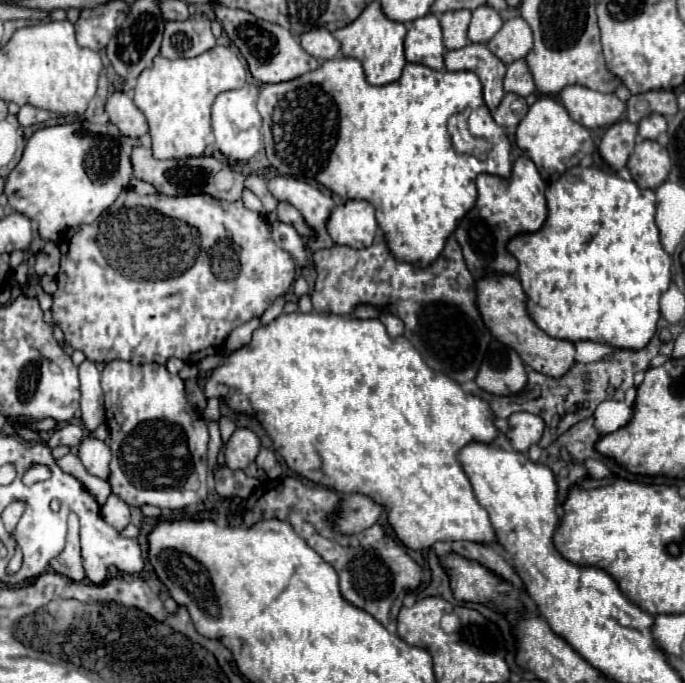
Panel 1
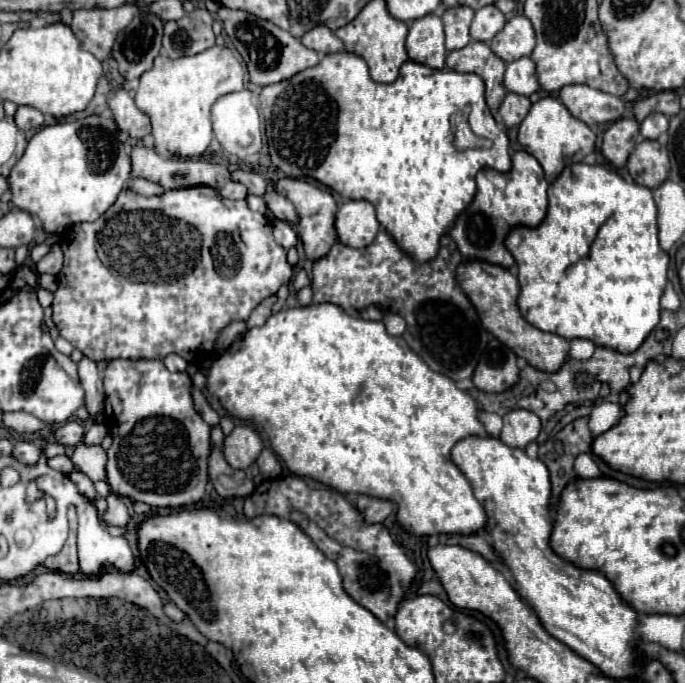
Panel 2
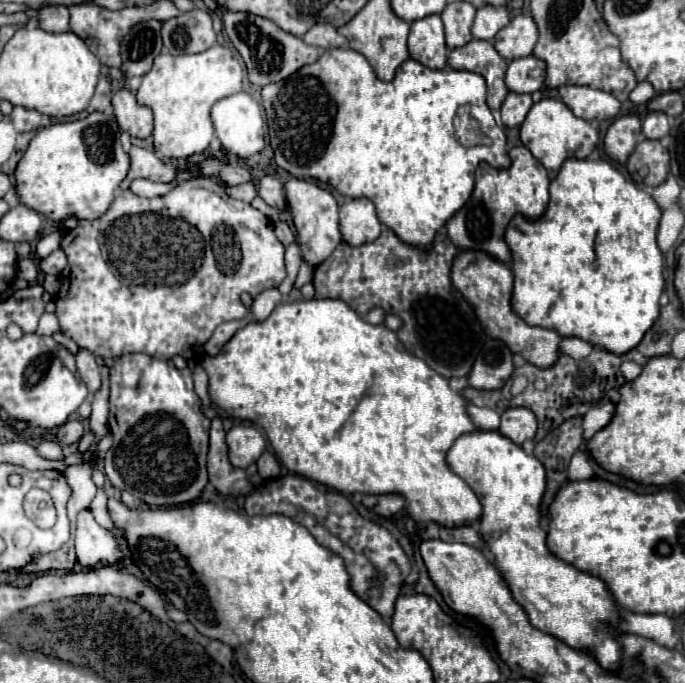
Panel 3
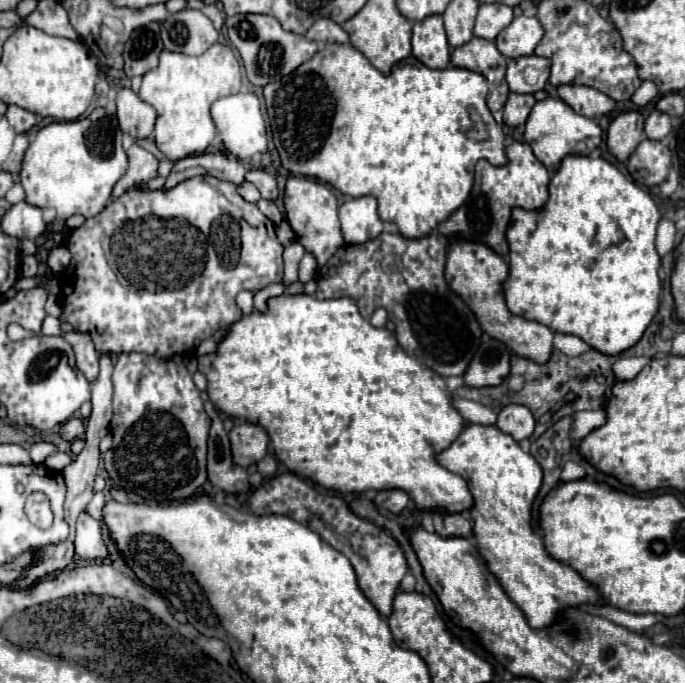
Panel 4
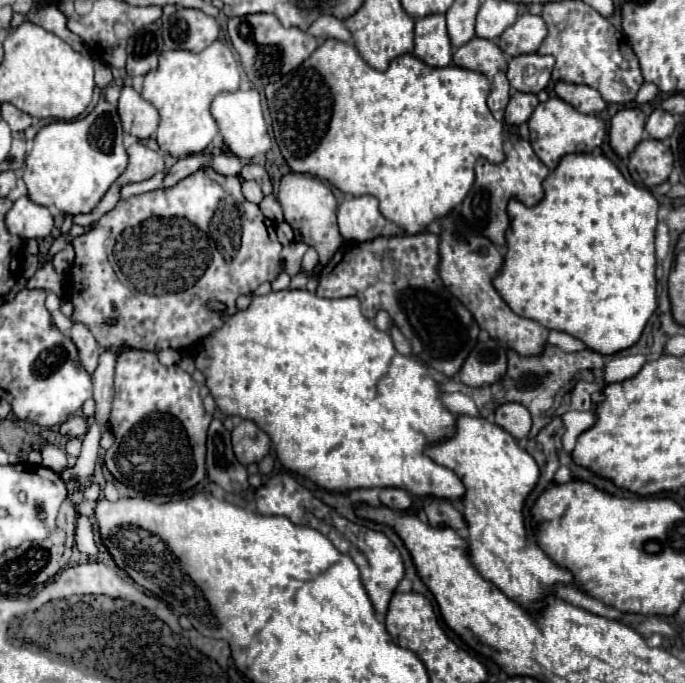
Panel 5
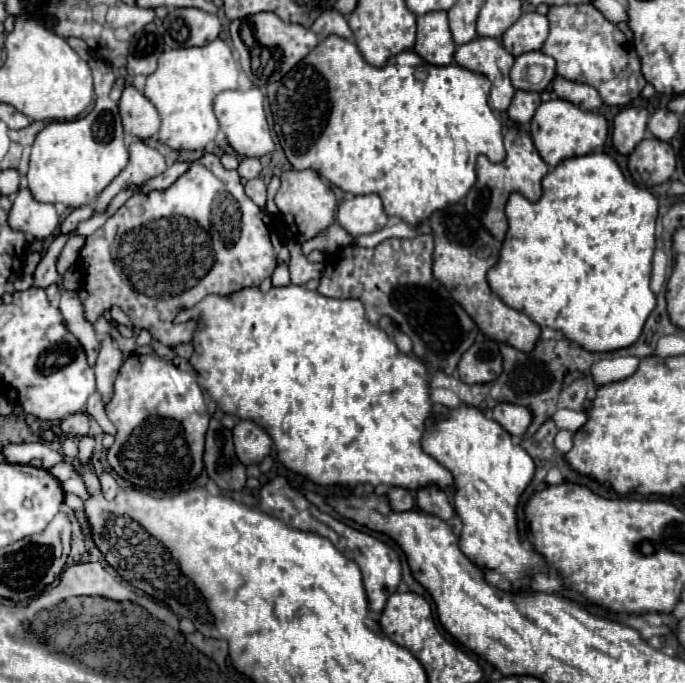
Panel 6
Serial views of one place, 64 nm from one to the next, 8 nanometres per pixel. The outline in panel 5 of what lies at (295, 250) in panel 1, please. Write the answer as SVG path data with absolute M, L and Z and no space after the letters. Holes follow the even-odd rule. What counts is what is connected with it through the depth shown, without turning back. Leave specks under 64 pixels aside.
M286 222L278 224L276 232L278 232L278 240L280 240L280 244L282 244L282 246L288 246L288 244L290 244L290 242L294 240L294 234L292 234L292 228L290 228L290 224L286 224Z

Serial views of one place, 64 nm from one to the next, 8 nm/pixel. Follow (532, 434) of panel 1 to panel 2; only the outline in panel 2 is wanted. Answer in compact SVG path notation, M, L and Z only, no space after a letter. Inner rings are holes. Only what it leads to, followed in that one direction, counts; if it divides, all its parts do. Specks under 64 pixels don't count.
M512 410L504 416L504 428L502 428L502 442L510 448L526 448L530 442L536 440L540 434L540 420L534 416L534 412L526 410Z

